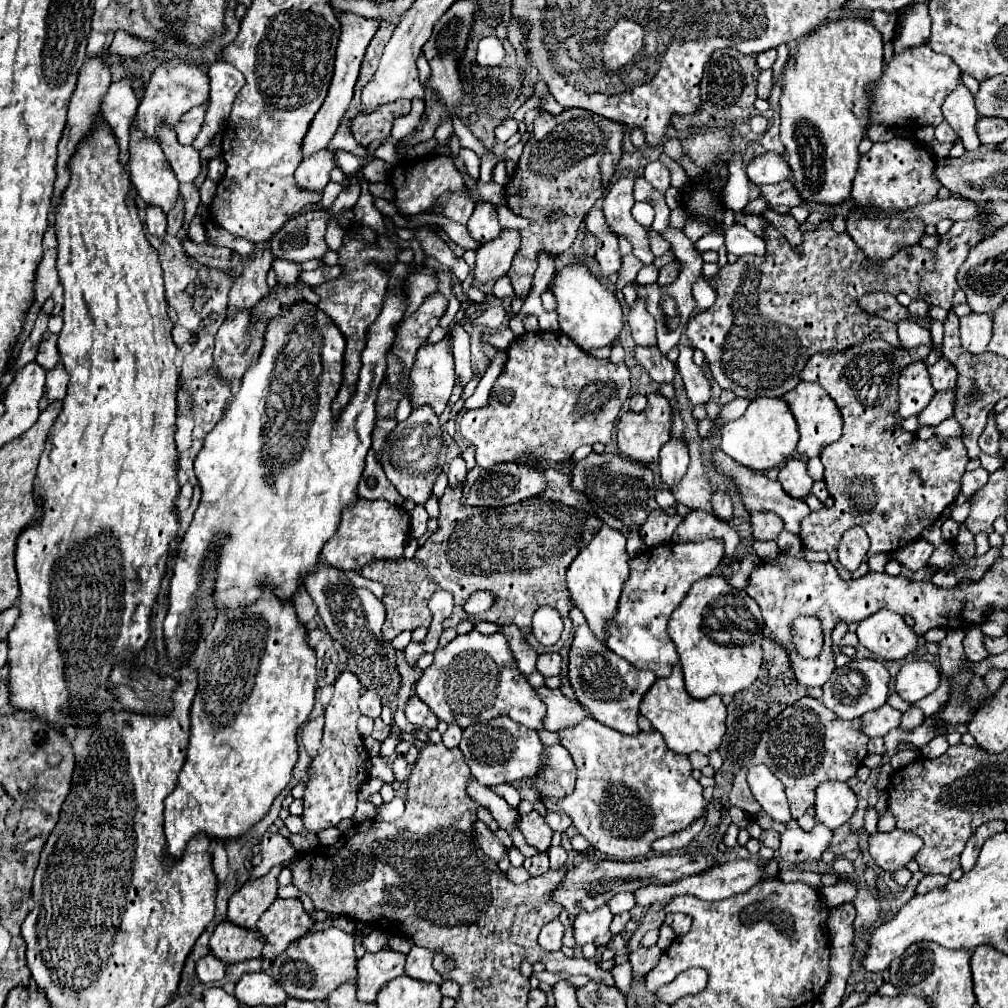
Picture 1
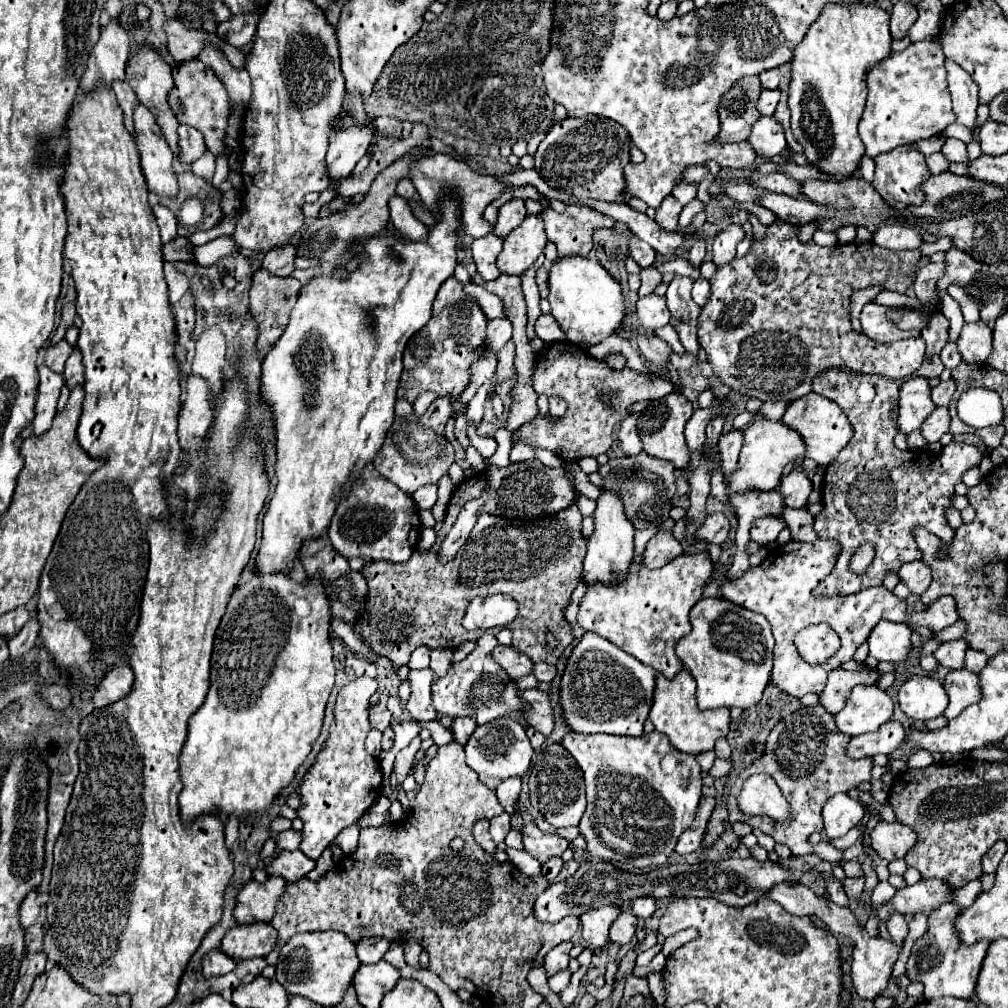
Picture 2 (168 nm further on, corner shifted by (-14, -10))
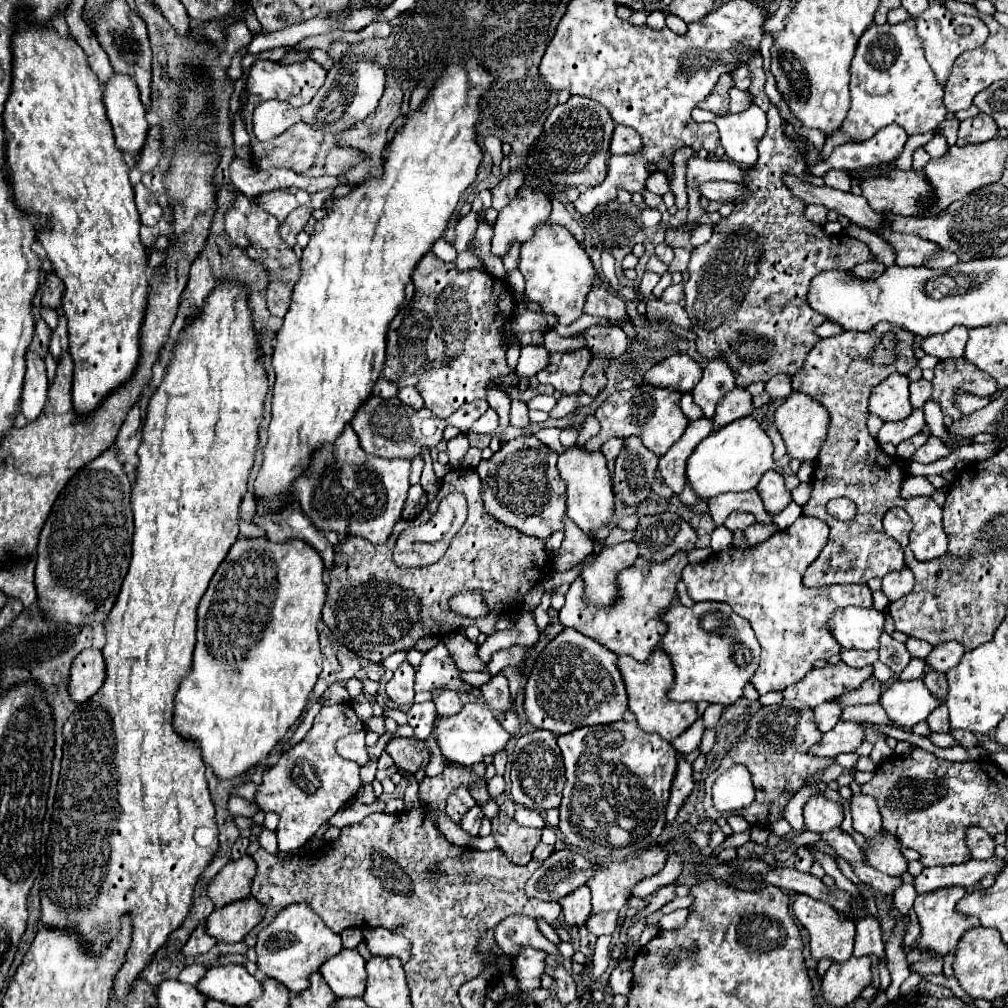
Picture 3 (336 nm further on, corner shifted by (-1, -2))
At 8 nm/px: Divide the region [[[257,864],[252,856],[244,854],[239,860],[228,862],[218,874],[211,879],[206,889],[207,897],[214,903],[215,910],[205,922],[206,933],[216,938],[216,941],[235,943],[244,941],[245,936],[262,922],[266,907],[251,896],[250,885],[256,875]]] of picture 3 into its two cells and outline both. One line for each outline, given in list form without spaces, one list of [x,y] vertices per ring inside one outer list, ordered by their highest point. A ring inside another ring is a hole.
[[[248,854],[239,860],[230,859],[207,886],[207,897],[214,903],[214,907],[227,906],[230,902],[251,896],[250,885],[256,870],[257,864]]]
[[[252,896],[235,900],[211,912],[205,922],[206,933],[216,938],[216,941],[244,941],[250,930],[262,922],[266,912],[266,907]]]

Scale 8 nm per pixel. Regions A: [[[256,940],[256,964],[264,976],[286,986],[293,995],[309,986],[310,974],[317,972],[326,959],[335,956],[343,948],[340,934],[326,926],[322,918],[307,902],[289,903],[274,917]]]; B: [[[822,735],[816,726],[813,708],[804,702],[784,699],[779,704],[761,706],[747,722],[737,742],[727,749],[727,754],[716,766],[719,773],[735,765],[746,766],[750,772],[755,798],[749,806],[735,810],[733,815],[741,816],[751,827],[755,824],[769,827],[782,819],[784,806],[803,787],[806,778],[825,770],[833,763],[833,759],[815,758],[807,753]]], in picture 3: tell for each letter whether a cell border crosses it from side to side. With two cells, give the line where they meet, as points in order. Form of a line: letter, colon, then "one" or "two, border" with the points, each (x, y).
A: one
B: one

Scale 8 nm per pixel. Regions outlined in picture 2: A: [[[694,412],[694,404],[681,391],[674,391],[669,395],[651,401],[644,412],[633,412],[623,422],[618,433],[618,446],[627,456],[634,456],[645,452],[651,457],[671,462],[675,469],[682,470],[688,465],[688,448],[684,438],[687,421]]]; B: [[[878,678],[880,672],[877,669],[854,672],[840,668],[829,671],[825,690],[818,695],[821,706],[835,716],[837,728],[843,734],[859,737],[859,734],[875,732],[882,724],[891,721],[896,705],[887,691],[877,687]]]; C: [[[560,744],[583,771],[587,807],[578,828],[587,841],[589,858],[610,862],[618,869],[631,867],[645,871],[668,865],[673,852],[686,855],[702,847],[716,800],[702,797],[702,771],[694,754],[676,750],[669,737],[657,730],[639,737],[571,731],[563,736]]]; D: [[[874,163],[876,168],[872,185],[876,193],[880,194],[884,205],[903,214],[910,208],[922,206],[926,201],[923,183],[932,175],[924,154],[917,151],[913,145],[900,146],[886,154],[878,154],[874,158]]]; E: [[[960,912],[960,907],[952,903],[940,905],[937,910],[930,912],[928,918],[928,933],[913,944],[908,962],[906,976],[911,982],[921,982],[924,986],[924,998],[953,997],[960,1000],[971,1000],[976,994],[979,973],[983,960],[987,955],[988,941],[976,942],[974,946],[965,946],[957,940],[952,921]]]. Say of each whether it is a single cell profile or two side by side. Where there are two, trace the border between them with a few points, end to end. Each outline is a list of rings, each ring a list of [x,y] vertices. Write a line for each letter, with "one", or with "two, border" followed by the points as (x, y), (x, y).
A: two, border (642, 412), (637, 423), (637, 434), (642, 450)
B: two, border (875, 685), (858, 683), (850, 691), (842, 708), (834, 715)
C: two, border (702, 797), (693, 823), (677, 839), (674, 851)
D: one
E: one

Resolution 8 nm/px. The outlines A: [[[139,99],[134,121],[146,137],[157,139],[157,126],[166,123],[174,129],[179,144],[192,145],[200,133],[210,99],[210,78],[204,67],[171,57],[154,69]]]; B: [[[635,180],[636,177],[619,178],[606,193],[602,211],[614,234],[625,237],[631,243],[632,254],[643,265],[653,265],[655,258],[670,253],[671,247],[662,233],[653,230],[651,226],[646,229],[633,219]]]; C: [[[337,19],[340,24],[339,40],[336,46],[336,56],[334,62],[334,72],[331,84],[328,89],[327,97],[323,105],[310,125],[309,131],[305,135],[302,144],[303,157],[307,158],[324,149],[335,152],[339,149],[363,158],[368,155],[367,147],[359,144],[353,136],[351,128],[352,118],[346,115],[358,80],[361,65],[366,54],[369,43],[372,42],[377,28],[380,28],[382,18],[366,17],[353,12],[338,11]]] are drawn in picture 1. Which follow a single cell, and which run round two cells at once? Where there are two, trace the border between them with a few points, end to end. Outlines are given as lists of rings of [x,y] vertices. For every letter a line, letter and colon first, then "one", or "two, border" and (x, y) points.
A: two, border (207, 103), (191, 107), (178, 120), (174, 128)
B: two, border (647, 229), (648, 246), (655, 257)
C: two, border (346, 116), (340, 121), (326, 148)

